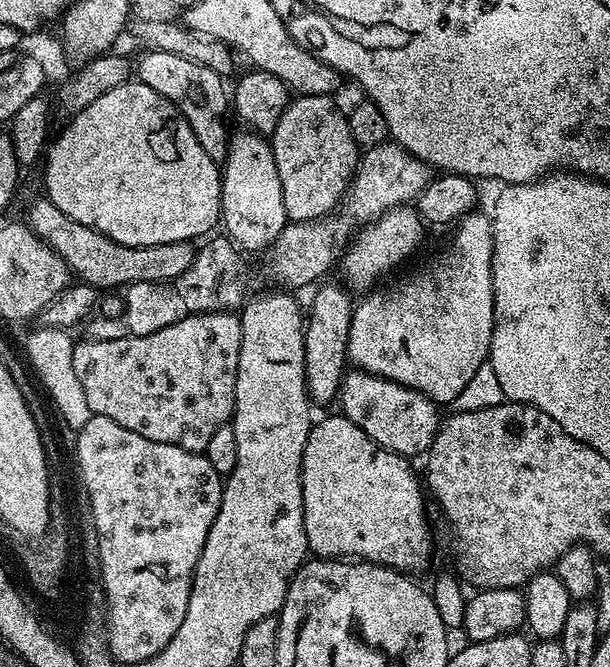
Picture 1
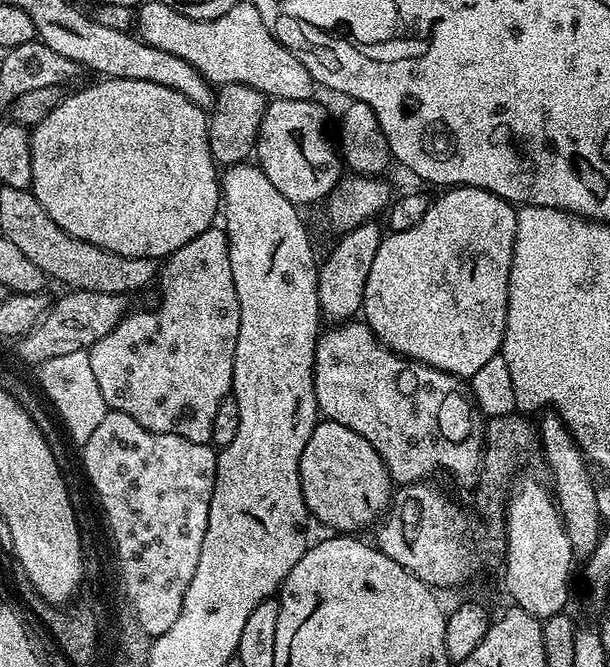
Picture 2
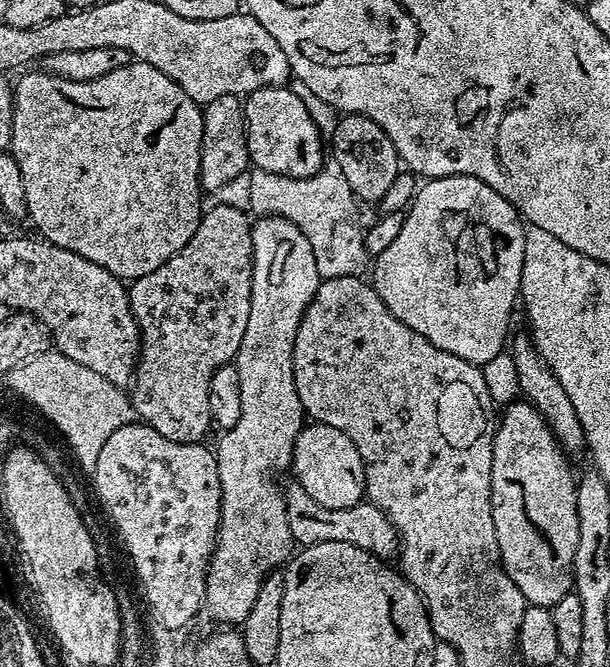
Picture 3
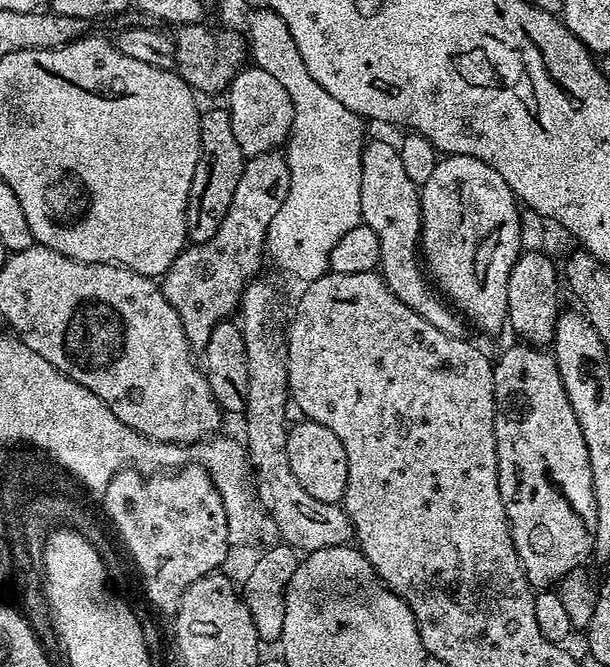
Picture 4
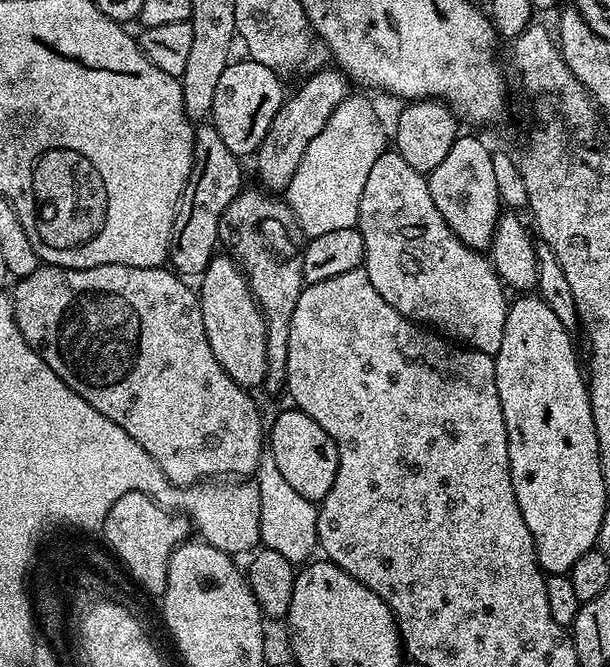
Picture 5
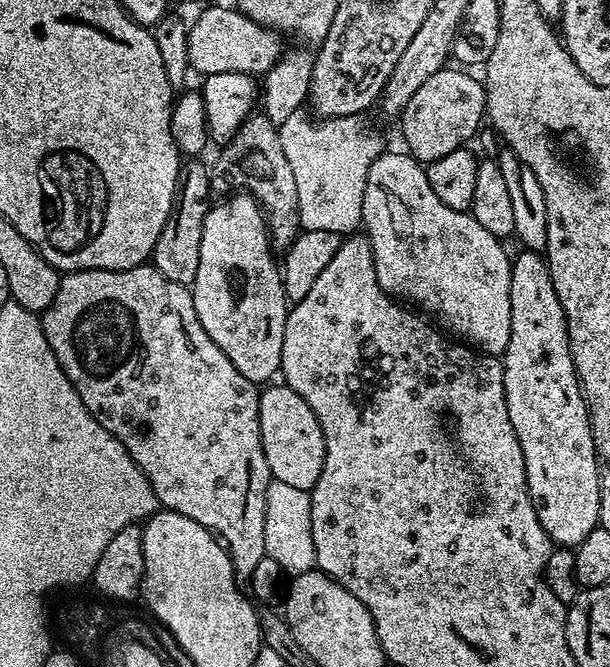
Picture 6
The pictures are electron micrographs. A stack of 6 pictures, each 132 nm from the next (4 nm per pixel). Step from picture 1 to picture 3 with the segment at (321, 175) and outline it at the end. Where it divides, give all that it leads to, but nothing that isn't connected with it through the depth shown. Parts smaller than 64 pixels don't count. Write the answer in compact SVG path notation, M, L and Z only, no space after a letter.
M266 86L249 92L242 100L244 106L244 128L248 132L248 158L255 167L266 170L270 174L282 174L290 177L312 176L326 163L326 144L322 139L320 127L310 118L310 110L306 110L306 102L294 94L291 87Z

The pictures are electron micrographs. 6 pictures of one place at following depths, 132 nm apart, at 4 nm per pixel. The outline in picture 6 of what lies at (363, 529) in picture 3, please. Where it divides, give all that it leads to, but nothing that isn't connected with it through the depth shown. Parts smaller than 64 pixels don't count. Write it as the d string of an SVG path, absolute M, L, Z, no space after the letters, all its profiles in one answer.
M253 114L238 126L228 143L219 149L216 161L210 164L210 180L213 185L221 184L224 190L235 190L240 194L253 196L264 212L268 221L268 235L273 249L283 250L295 242L302 229L298 214L298 186L294 183L294 170L290 170L290 162L286 162L286 154L282 154L282 142L277 125L270 122L263 114Z

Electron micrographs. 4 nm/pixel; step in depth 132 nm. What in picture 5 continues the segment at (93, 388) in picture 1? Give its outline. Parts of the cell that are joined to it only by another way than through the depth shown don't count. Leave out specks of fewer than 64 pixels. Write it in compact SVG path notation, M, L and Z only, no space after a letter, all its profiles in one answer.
M335 67L324 68L316 72L296 93L289 95L281 104L278 114L274 114L274 122L270 122L270 130L266 130L266 138L256 149L256 172L260 175L259 187L268 194L283 193L298 170L298 162L302 162L302 154L306 154L306 146L322 134L330 114L350 95L350 81L343 72Z

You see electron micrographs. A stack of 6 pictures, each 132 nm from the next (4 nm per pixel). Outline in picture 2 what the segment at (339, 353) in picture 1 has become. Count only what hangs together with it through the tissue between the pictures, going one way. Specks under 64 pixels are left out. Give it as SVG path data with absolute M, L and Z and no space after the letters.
M368 220L362 226L343 233L340 241L328 252L328 257L323 257L319 265L318 274L318 302L320 303L320 315L328 322L347 322L357 315L364 307L364 291L366 290L366 278L370 275L370 266L374 263L374 254L378 254L378 246L382 239L379 223L376 220Z

